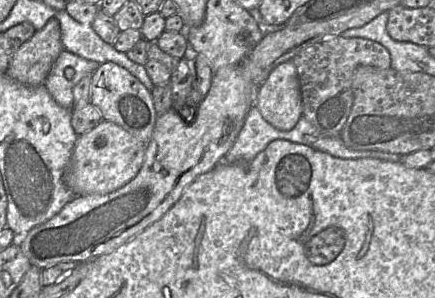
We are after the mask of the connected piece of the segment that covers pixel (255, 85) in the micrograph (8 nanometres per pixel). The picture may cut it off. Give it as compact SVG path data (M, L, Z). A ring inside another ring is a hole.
M246 58L239 65L225 66L214 72L209 92L198 105L195 119L187 122L181 117L178 110L173 108L158 115L152 136L146 145L143 165L132 180L107 194L76 196L54 217L32 228L26 235L18 237L17 242L31 265L43 270L66 261L90 261L98 256L111 253L158 221L200 175L211 171L219 163L225 163L223 159L236 142L246 116L255 104L258 89L269 74L269 70L262 70L247 62Z

